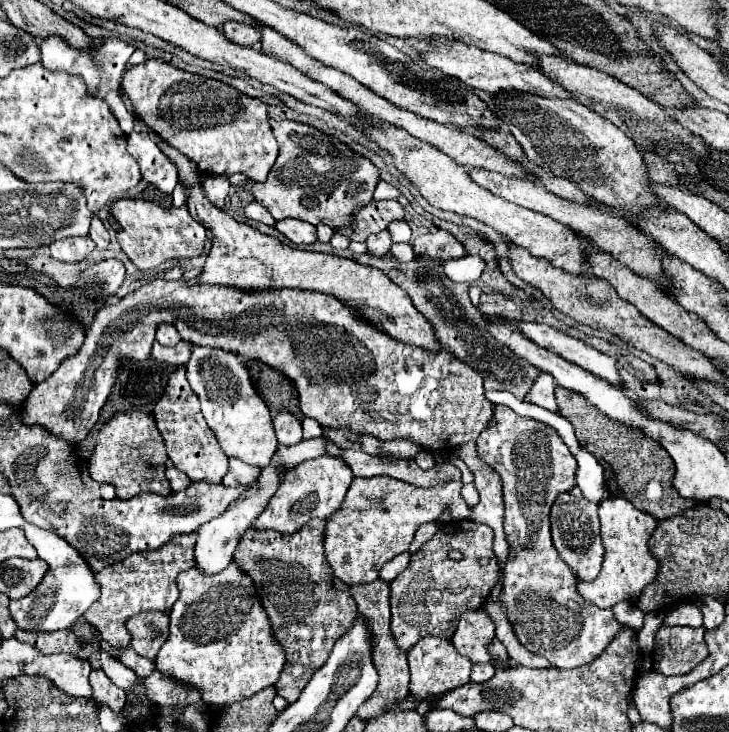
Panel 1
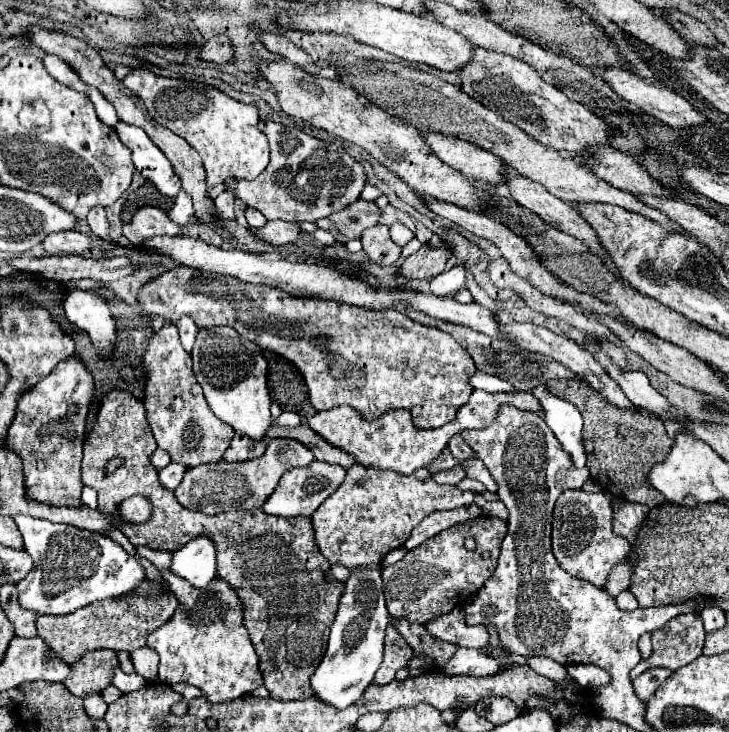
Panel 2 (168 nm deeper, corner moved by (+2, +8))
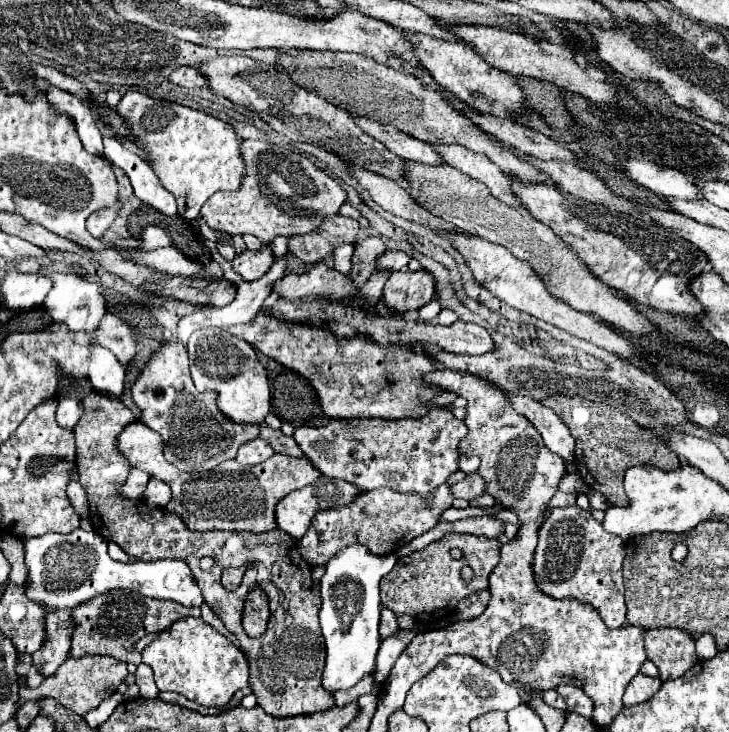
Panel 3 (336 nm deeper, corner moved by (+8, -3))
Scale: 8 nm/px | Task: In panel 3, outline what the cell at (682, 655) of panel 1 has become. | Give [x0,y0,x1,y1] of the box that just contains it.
[645,628,697,680]

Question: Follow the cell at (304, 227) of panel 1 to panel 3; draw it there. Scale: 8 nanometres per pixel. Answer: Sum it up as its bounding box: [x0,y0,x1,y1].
[231,244,275,282]

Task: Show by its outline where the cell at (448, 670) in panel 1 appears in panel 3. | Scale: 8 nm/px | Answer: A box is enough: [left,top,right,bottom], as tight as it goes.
[379,608,399,640]

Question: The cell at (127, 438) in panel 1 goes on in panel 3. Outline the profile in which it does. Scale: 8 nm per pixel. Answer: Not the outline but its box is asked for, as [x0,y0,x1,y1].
[75,392,335,716]

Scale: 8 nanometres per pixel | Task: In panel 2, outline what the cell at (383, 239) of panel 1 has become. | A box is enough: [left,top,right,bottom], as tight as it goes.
[361,225,401,267]

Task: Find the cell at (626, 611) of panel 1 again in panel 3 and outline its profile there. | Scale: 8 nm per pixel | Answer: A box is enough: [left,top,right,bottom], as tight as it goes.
[533,506,627,628]

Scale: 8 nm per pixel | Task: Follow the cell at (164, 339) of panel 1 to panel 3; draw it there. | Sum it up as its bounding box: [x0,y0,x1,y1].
[131,342,259,472]

